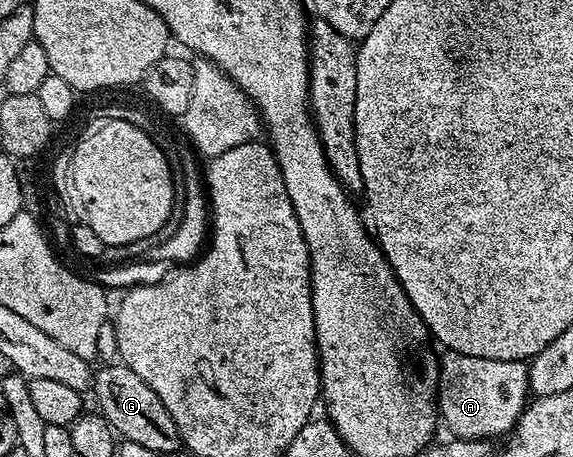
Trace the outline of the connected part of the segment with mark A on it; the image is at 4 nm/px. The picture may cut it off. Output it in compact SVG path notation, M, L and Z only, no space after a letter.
M451 351L440 357L440 391L438 394L438 417L449 429L453 438L461 441L493 439L499 433L507 434L524 412L530 400L528 388L528 366L522 361L502 359L478 359L478 355L462 355Z

